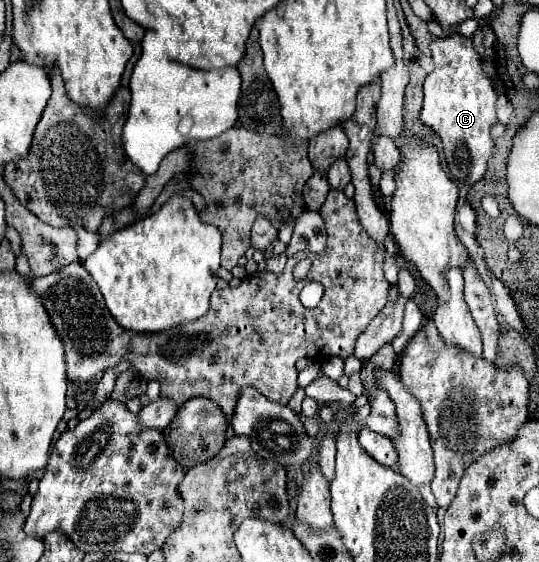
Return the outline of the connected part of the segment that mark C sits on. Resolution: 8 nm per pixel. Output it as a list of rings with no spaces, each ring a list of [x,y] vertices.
[[[452,34],[448,38],[434,38],[430,44],[434,70],[424,80],[424,106],[420,120],[430,126],[444,144],[444,156],[452,178],[464,184],[476,184],[492,156],[490,128],[496,122],[496,92],[490,78],[482,70],[482,58],[474,50],[470,38]]]

